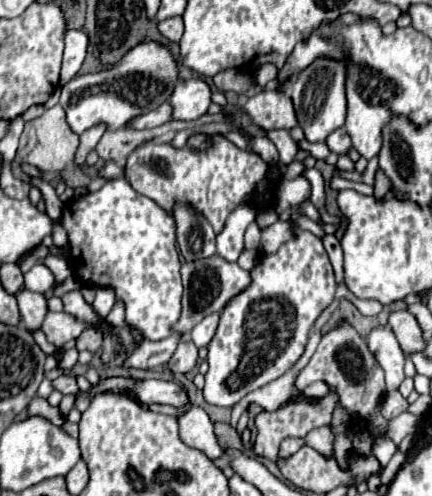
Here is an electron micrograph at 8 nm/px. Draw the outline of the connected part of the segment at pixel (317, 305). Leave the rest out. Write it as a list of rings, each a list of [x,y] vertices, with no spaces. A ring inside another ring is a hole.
[[[301,231],[291,241],[283,243],[275,253],[261,255],[259,263],[251,269],[249,289],[243,289],[237,297],[229,301],[229,305],[225,305],[225,309],[221,311],[217,333],[207,345],[209,371],[205,373],[205,387],[203,387],[205,401],[217,407],[233,407],[247,393],[267,385],[269,381],[289,371],[303,355],[313,323],[333,303],[335,289],[337,283],[327,251],[323,249],[321,239],[309,231]]]

